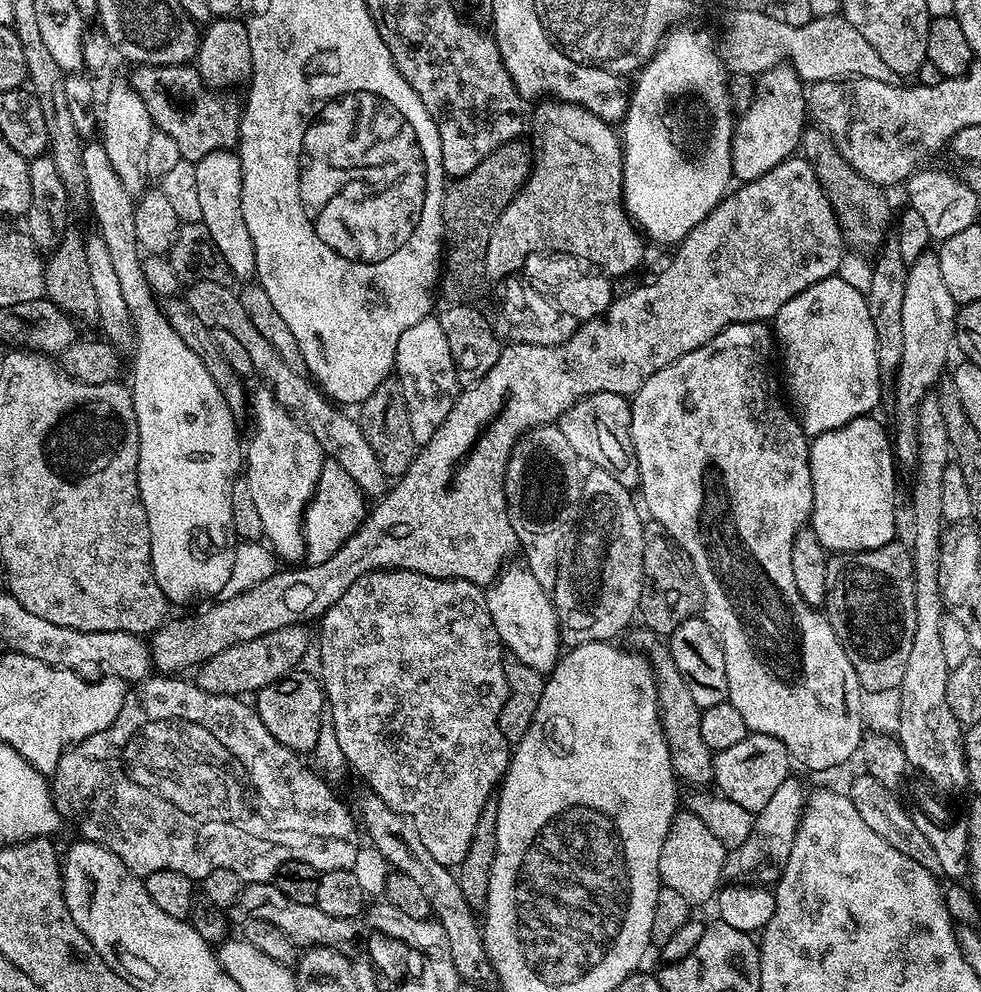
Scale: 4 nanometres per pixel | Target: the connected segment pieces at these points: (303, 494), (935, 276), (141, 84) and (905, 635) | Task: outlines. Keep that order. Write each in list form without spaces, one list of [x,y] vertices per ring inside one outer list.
[[[266,386],[251,393],[251,420],[252,437],[246,440],[246,479],[262,518],[263,539],[281,561],[296,562],[304,556],[304,509],[312,500],[326,457],[314,434],[294,422]]]
[[[929,250],[922,254],[915,263],[908,265],[906,278],[906,294],[902,298],[902,362],[894,374],[896,380],[896,432],[894,428],[894,455],[901,465],[915,465],[918,460],[918,414],[920,403],[924,397],[935,389],[941,375],[946,372],[944,363],[948,360],[948,351],[954,348],[956,339],[956,299],[946,290],[946,282],[942,279],[940,257]]]
[[[175,64],[174,66],[158,66],[150,68],[140,66],[130,77],[130,83],[134,91],[142,98],[146,106],[146,114],[152,119],[152,126],[155,131],[170,134],[174,143],[178,145],[181,157],[185,160],[198,161],[206,158],[206,154],[214,154],[225,150],[232,150],[237,147],[240,138],[240,114],[242,111],[241,101],[228,96],[227,91],[217,90],[204,84],[195,67],[188,64]]]
[[[899,539],[891,540],[886,546],[878,546],[878,550],[866,550],[865,552],[837,552],[829,555],[826,566],[826,598],[823,607],[834,634],[842,642],[846,650],[846,658],[850,658],[850,666],[854,666],[854,674],[858,674],[858,682],[865,692],[890,690],[899,688],[902,682],[902,674],[906,674],[906,662],[910,659],[910,645],[914,642],[914,622],[916,621],[916,611],[914,610],[914,562],[907,543],[900,544]]]

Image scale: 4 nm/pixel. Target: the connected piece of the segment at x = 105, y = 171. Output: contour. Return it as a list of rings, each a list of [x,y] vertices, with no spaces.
[[[85,143],[80,149],[82,166],[86,172],[86,203],[92,207],[92,216],[96,219],[95,231],[106,242],[106,251],[110,254],[110,263],[114,266],[118,287],[125,294],[149,291],[144,277],[142,263],[142,249],[136,242],[134,234],[134,203],[133,195],[125,190],[122,182],[118,181],[118,174],[114,174],[114,166],[110,166],[110,158],[106,155],[103,143]]]

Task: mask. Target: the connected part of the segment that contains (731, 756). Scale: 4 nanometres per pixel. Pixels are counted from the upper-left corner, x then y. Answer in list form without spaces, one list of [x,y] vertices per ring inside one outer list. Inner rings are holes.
[[[753,732],[742,738],[742,742],[730,746],[730,750],[722,750],[713,755],[712,778],[719,795],[730,802],[738,802],[738,806],[742,806],[747,812],[759,814],[766,802],[770,802],[774,790],[778,790],[778,786],[789,779],[788,764],[790,765],[788,751],[786,746],[782,746],[782,742],[778,742],[778,738]]]

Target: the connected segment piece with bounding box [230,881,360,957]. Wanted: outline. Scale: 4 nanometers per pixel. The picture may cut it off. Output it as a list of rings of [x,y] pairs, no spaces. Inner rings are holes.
[[[273,881],[262,884],[244,884],[241,887],[238,898],[233,902],[230,909],[230,916],[236,922],[249,920],[250,918],[262,918],[262,922],[271,922],[298,948],[330,948],[344,956],[351,957],[356,948],[356,940],[360,934],[360,923],[355,917],[333,918],[318,909],[315,904],[304,904],[291,901],[282,894]]]

